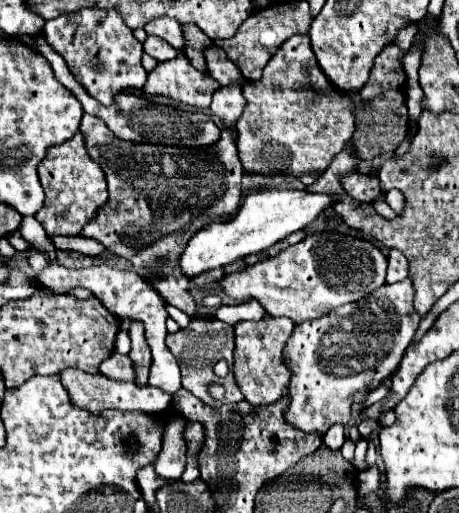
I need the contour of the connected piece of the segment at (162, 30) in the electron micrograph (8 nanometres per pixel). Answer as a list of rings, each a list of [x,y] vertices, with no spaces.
[[[169,16],[153,18],[151,22],[145,24],[145,32],[167,40],[167,42],[169,42],[173,48],[177,48],[177,50],[181,50],[181,46],[183,46],[181,24],[179,24],[175,18],[169,18]]]

